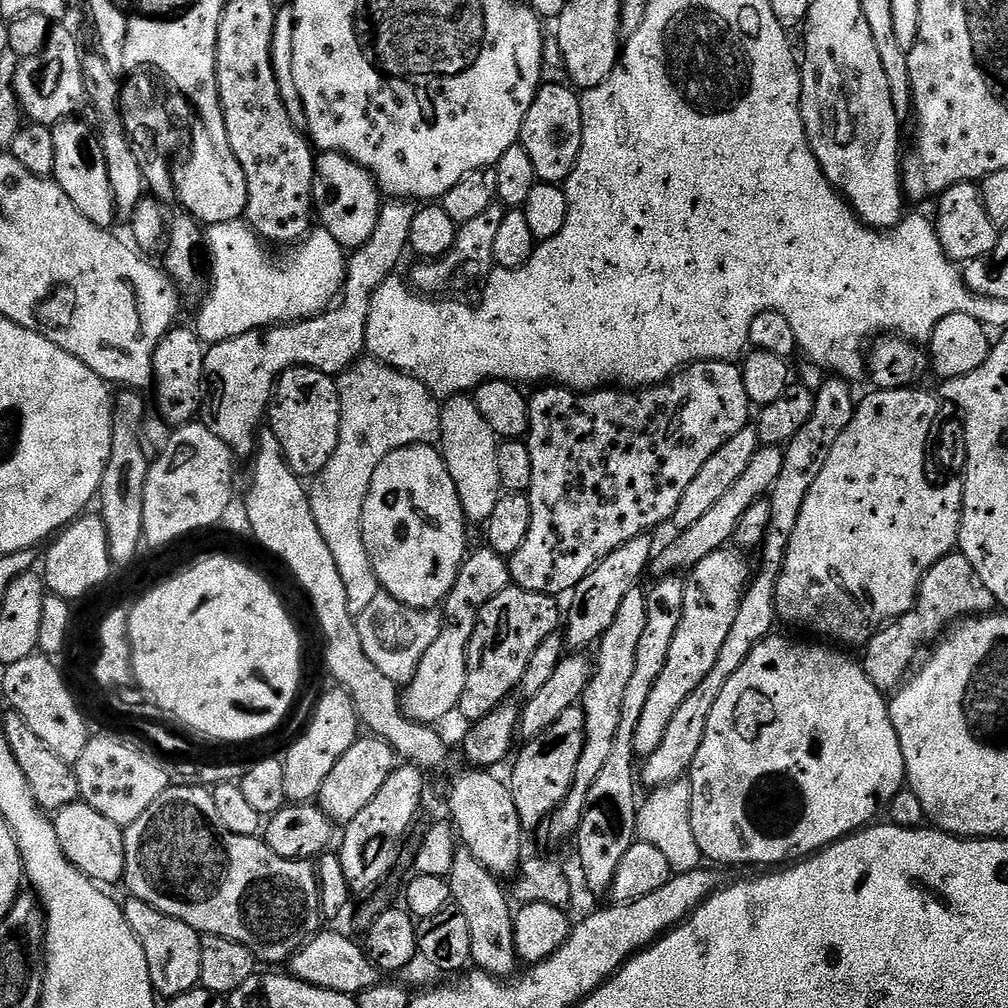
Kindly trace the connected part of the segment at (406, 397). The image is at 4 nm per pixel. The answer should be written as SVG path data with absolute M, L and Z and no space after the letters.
M361 358L339 377L340 390L340 433L338 446L326 462L326 466L311 481L310 495L314 522L318 522L318 530L322 530L322 538L326 538L326 546L330 546L330 554L338 566L338 574L342 574L342 582L346 582L346 602L350 606L350 614L358 617L366 606L370 606L381 586L374 574L374 566L370 562L370 554L366 554L366 546L362 542L362 506L366 502L366 494L370 490L370 482L374 482L374 470L382 466L382 458L394 454L394 450L402 450L415 444L435 445L440 439L441 401L433 396L421 380L407 372L400 372L380 360Z

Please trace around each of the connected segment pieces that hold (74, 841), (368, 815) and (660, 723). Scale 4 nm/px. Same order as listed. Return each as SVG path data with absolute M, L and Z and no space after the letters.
M83 802L71 804L63 808L61 812L55 813L54 823L58 842L66 858L83 876L100 886L119 885L123 881L126 870L124 829L110 822L110 818L102 818L98 810L94 810L89 804Z
M401 763L390 778L386 778L382 790L374 794L374 799L350 823L343 825L344 837L340 840L338 855L349 893L375 893L372 891L391 874L400 856L400 847L420 812L420 803L424 800L424 776L425 773L413 764Z
M732 546L714 550L698 566L694 566L686 576L686 602L682 606L682 622L678 622L678 634L670 642L670 654L666 658L666 666L662 670L658 682L654 682L654 690L650 690L650 698L642 709L642 718L638 722L638 730L634 730L634 750L637 757L643 758L653 752L662 742L662 734L666 734L666 726L670 718L674 718L678 706L694 694L698 682L710 674L714 662L718 662L718 654L726 643L726 634L730 634L730 626L734 626L734 614L738 614L740 599L744 589L748 587L750 568L743 557Z

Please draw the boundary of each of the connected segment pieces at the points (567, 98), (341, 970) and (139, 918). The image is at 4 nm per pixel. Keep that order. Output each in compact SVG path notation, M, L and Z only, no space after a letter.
M541 83L522 122L519 143L534 161L537 181L563 185L578 162L582 150L582 106L580 96L568 84Z
M321 930L294 953L290 961L291 975L310 986L330 990L338 994L357 997L367 988L381 983L382 973L374 967L365 955L363 947L340 932Z
M135 898L123 901L122 907L130 930L134 930L142 946L142 954L146 954L146 966L150 966L150 982L157 997L181 996L197 987L202 974L201 933L186 926L186 922L170 918L170 914L162 914L162 910Z

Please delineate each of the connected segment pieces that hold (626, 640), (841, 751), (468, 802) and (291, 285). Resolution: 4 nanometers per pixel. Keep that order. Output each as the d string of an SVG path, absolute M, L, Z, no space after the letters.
M637 586L626 594L622 606L618 606L618 614L614 614L612 625L600 641L600 653L594 656L594 667L588 677L588 685L582 697L582 707L586 714L586 734L584 735L584 753L578 762L578 770L574 774L574 782L568 796L560 803L560 807L552 813L552 836L556 840L575 837L582 810L586 806L586 794L598 778L610 749L614 747L614 734L618 734L618 718L622 715L622 693L630 683L630 674L634 671L634 654L638 654L638 642L642 639L642 630L646 626L646 592Z
M773 634L754 646L750 658L734 670L730 682L722 690L718 702L714 702L714 711L710 714L710 722L706 722L706 738L702 738L702 746L698 746L698 754L692 763L690 779L692 782L692 813L690 826L694 826L694 842L698 842L698 850L705 861L716 864L772 864L768 866L784 866L789 862L807 858L829 844L840 840L843 836L851 836L861 828L871 825L887 806L905 787L904 759L902 746L898 742L898 734L888 716L888 700L885 693L880 692L870 682L863 667L856 664L848 656L843 656L835 647L823 648L816 644L811 648L808 644L799 644L796 640L787 640L784 636Z
M467 770L461 776L456 776L452 780L452 789L448 792L448 808L452 811L450 817L451 823L456 829L459 843L470 854L474 854L474 858L478 858L478 862L482 862L484 868L490 869L497 877L504 878L507 872L515 873L522 863L522 855L520 851L524 848L524 836L526 830L521 827L518 812L514 810L514 798L512 797L511 787L507 783L504 784L498 777L492 776L488 770Z
M243 219L221 224L209 224L204 232L204 243L210 257L210 291L208 301L194 323L194 331L205 345L221 344L259 328L278 324L295 324L298 320L312 320L323 316L337 303L344 286L346 249L326 229L316 226L303 240L291 245L285 256L271 256L269 245L261 240Z

